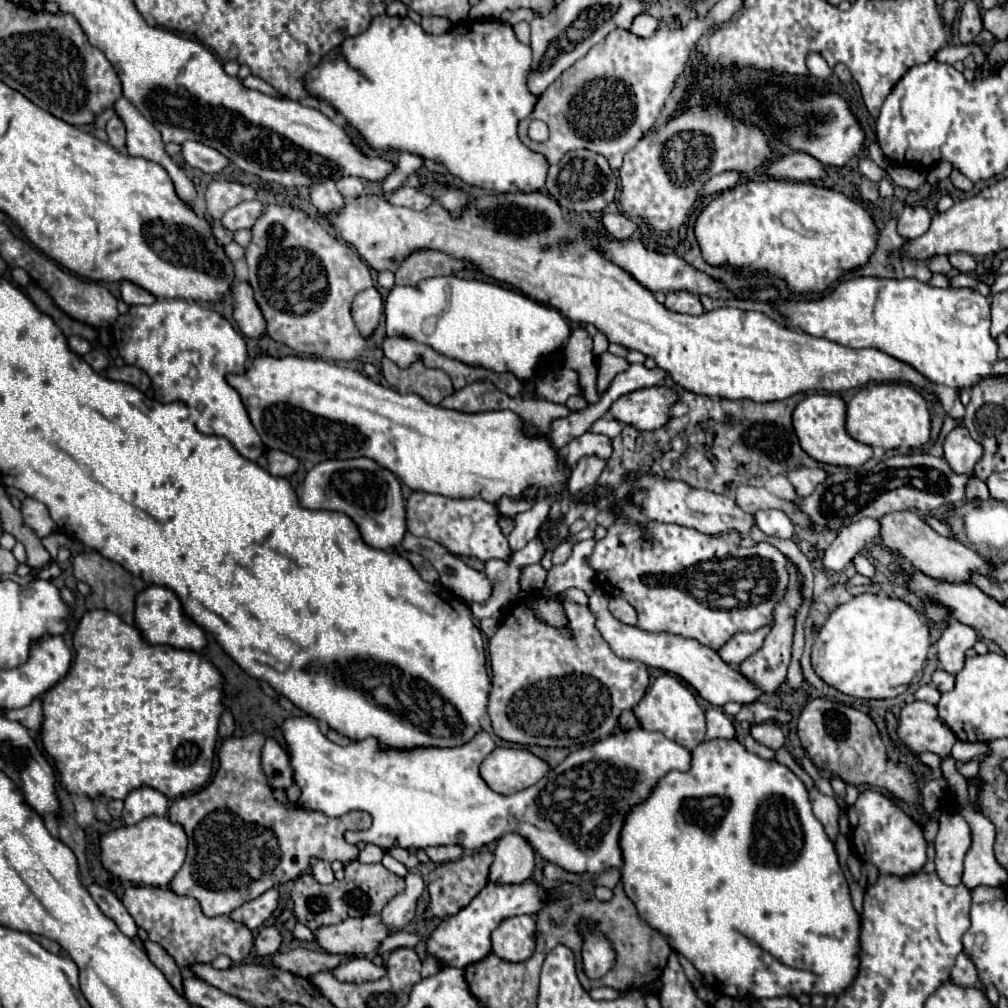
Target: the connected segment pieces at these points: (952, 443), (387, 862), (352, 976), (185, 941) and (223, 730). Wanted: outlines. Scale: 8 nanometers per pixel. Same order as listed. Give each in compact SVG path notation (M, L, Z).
M957 426L955 430L949 432L949 436L945 438L945 460L949 462L953 472L959 474L971 474L975 464L981 460L983 456L983 446L973 440L967 432L967 428Z
M385 854L383 856L383 866L387 868L387 870L391 870L391 872L395 872L397 876L407 876L409 872L407 872L407 868L399 862L399 860L395 860L395 858L391 858L389 854Z
M359 956L355 960L349 960L341 966L337 966L333 970L333 976L341 982L355 982L355 984L361 984L361 982L371 982L371 980L379 980L385 976L385 966L375 966L371 960Z
M131 886L123 894L123 906L141 926L151 942L161 944L177 962L179 968L193 962L211 962L219 954L229 956L233 962L243 962L253 946L253 934L245 924L231 920L231 916L203 916L199 902L191 896L179 896L169 888L159 886Z
M225 712L219 722L219 736L229 738L229 736L233 736L233 732L235 732L235 718L231 712Z

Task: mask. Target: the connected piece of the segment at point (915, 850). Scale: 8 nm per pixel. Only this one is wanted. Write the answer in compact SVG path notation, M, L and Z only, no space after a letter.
M863 790L857 802L849 806L849 822L851 838L859 858L873 864L881 874L907 876L911 872L919 872L925 864L927 842L923 838L923 830L901 808L891 804L881 792L875 794L875 790Z

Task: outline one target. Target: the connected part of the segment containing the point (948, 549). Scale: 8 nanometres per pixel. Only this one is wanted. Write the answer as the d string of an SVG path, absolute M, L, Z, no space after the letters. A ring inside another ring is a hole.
M889 512L887 516L879 518L879 540L893 552L897 552L901 558L905 558L913 568L921 570L927 576L943 578L949 582L969 582L971 572L987 574L991 570L991 564L983 560L977 552L963 546L957 540L939 536L921 516L915 512Z

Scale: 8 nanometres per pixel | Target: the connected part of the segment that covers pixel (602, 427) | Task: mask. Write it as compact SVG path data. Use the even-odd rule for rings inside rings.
M603 416L603 418L599 418L599 420L591 426L591 432L603 434L603 436L609 436L609 438L615 438L615 436L621 432L621 426L619 426L619 422L613 420L611 416Z

